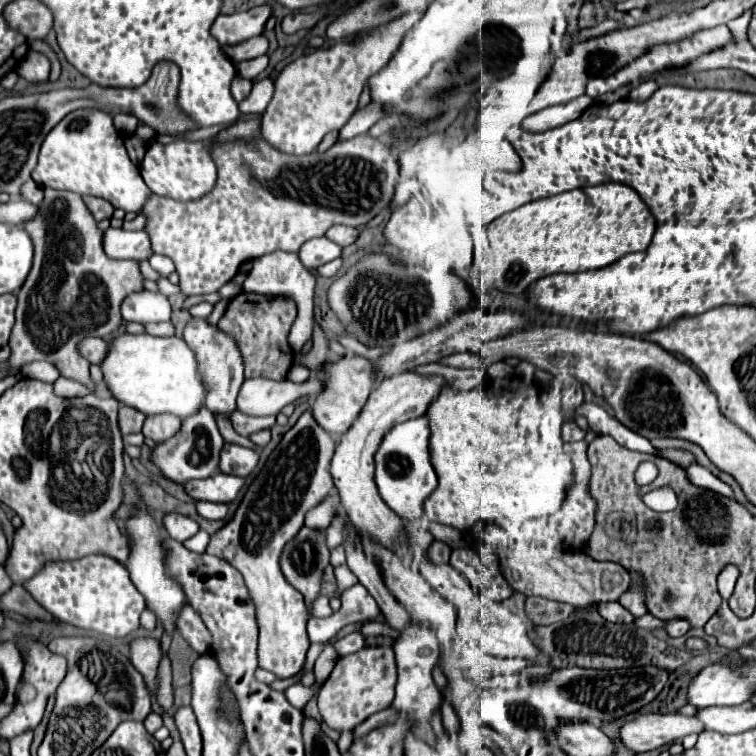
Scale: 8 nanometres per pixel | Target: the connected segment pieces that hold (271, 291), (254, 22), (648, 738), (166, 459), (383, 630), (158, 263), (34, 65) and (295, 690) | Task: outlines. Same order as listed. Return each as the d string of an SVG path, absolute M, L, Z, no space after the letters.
M271 252L267 256L259 256L253 260L253 270L249 272L245 284L245 292L255 292L255 294L265 294L265 296L291 296L297 304L297 318L291 327L287 340L291 342L293 350L301 350L307 340L311 340L314 320L314 289L315 276L301 264L297 254L291 252Z
M255 6L247 12L231 14L231 16L217 16L215 24L211 26L211 34L219 40L219 44L239 44L247 38L259 36L265 28L267 18L271 16L271 6Z
M643 714L621 728L621 742L633 752L649 752L703 730L703 724L695 716Z
M201 408L195 416L187 416L187 420L181 420L181 428L171 440L165 440L165 444L155 444L151 450L151 464L155 464L161 474L177 484L183 484L191 478L207 478L217 472L219 464L219 452L223 448L223 438L219 434L215 416L207 408Z
M381 618L363 622L363 624L359 626L359 632L361 632L363 636L381 636L381 634L385 634L385 636L393 636L393 638L399 636L397 630L393 630L393 628L391 628L389 624L385 624Z
M153 254L153 256L149 258L149 264L151 264L153 270L157 270L163 278L167 278L171 272L175 272L173 260L167 258L167 256L163 256L163 254Z
M29 50L27 56L23 58L21 66L19 66L19 76L23 76L27 82L33 82L33 78L45 78L45 74L49 74L51 70L51 62L43 52L35 52Z
M297 682L285 690L285 696L291 706L295 706L297 710L303 710L307 706L307 702L315 696L315 692L317 692L317 684L313 684L313 688L305 688L301 682Z

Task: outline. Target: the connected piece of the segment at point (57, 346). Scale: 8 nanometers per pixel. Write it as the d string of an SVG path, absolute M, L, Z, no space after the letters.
M45 188L45 200L39 206L39 214L25 224L25 230L33 240L35 256L33 268L17 294L19 302L15 310L15 326L9 340L9 364L21 368L23 364L33 360L53 358L53 364L63 378L79 380L79 384L87 384L89 392L95 392L95 382L89 376L89 362L77 352L77 342L81 342L85 336L107 336L121 326L119 306L123 298L131 292L143 290L143 276L139 272L139 264L135 260L111 260L105 256L101 246L103 232L97 228L95 218L83 204L81 196L75 192Z

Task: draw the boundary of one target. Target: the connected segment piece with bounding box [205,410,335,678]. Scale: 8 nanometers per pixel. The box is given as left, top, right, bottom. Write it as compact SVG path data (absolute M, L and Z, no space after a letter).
M309 410L303 412L297 424L271 452L263 470L247 486L233 518L211 536L205 550L207 554L227 560L243 574L257 608L259 668L273 672L277 678L297 676L303 670L311 644L307 636L309 612L301 592L291 588L281 574L279 554L303 526L305 512L311 510L311 506L317 506L333 490L333 478L329 472L333 450L333 436L313 420Z

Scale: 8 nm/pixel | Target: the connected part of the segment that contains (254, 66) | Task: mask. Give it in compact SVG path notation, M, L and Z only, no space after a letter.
M259 56L259 58L247 60L247 62L239 62L235 68L237 68L239 76L243 76L247 80L253 80L253 78L257 78L257 74L261 74L267 68L267 62L269 62L267 56Z

